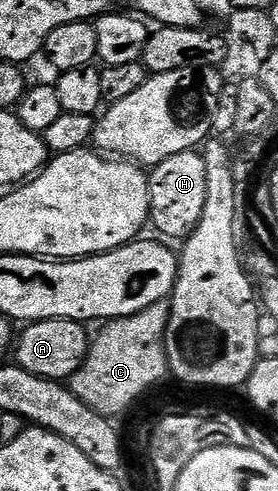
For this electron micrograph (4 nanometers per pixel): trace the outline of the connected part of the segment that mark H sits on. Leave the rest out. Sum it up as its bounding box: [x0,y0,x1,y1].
[149,151,208,241]

